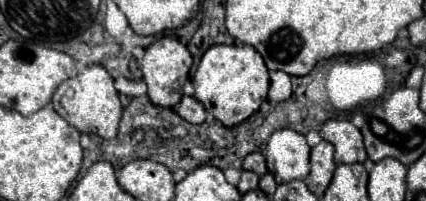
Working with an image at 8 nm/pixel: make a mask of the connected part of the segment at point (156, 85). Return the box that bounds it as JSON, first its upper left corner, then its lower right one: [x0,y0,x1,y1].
[141,36,193,108]

